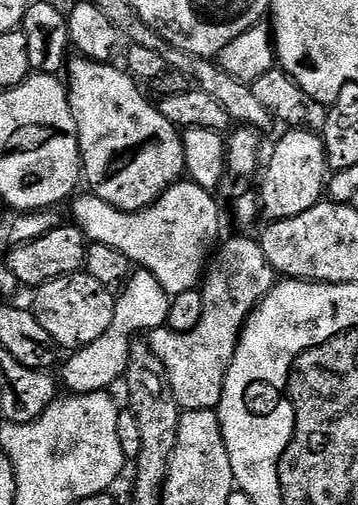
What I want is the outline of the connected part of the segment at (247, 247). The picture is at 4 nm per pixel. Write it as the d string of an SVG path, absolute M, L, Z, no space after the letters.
M233 238L223 246L216 251L207 270L209 290L199 328L189 334L176 334L168 328L150 330L147 334L149 347L155 356L159 356L159 360L163 360L175 400L185 412L216 410L221 403L223 384L237 351L241 332L253 311L273 291L275 285L274 268L267 260L260 241Z

